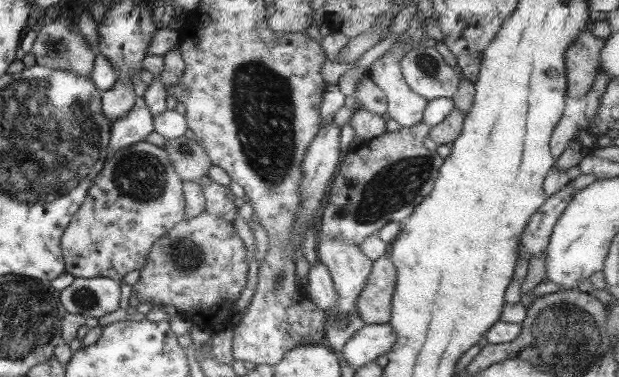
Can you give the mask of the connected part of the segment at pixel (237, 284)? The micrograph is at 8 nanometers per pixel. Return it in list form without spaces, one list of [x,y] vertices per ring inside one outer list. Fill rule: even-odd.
[[[207,175],[199,179],[198,184],[206,199],[205,209],[197,217],[184,218],[181,224],[153,244],[145,267],[140,269],[139,280],[132,285],[130,305],[136,307],[147,302],[153,302],[157,306],[173,305],[181,317],[190,320],[195,326],[205,329],[212,327],[213,331],[219,331],[219,325],[231,321],[240,293],[247,285],[247,248],[234,227],[238,208],[230,187],[215,183]],[[207,320],[210,322],[209,326],[205,325]]]

